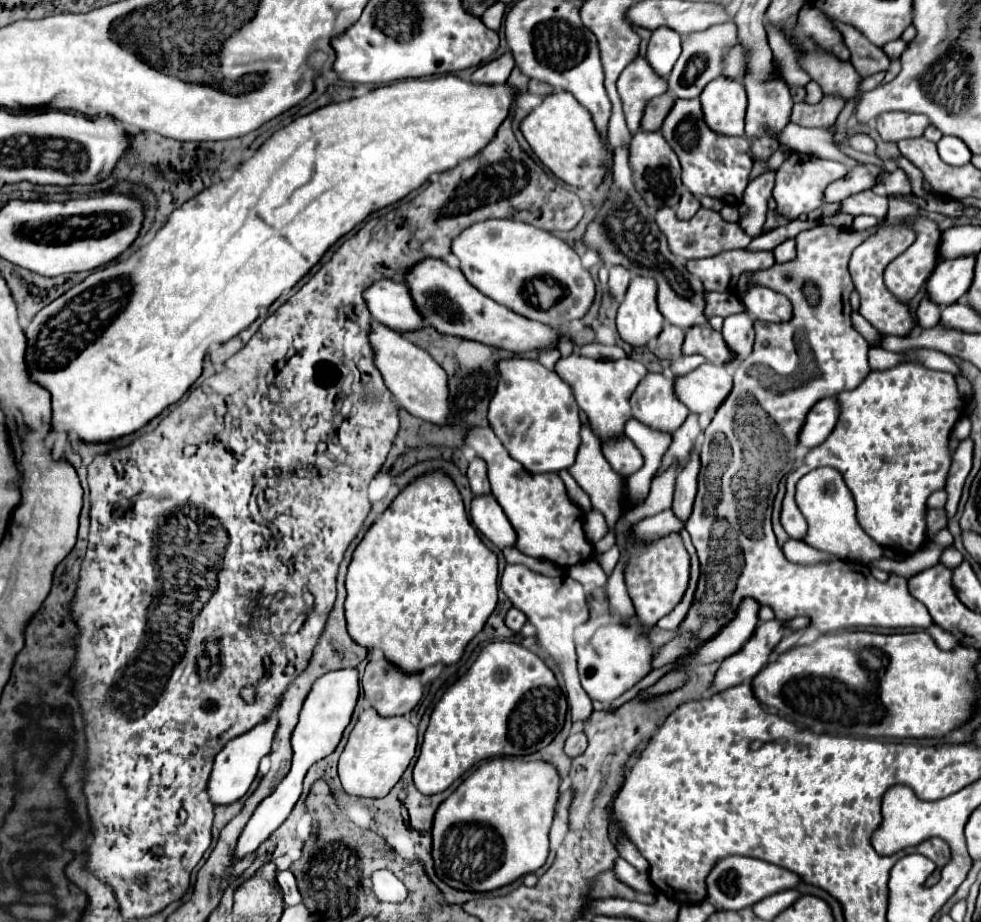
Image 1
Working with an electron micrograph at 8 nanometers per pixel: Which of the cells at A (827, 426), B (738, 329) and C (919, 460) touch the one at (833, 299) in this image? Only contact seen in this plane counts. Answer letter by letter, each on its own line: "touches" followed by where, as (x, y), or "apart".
A: touches (808, 412)
B: touches (752, 344)
C: touches (856, 386)

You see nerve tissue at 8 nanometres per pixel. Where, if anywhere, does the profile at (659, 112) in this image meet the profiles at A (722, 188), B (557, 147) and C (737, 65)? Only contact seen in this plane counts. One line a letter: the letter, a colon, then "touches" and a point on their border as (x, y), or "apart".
A: touches (667, 114)
B: apart
C: apart

